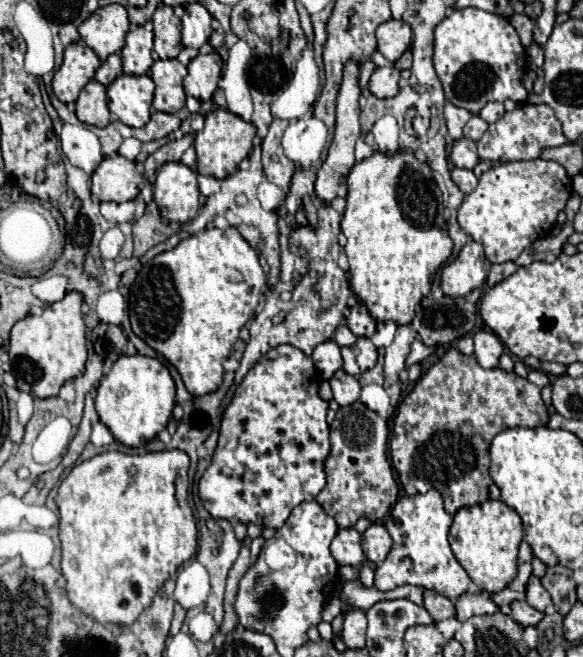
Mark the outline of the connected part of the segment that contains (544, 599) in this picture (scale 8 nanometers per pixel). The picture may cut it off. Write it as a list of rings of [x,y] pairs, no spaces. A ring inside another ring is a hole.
[[[534,575],[530,577],[528,587],[526,587],[526,601],[528,601],[534,609],[538,609],[538,611],[544,611],[544,609],[552,603],[550,593],[542,587],[540,579],[538,579],[538,577],[534,577]]]

